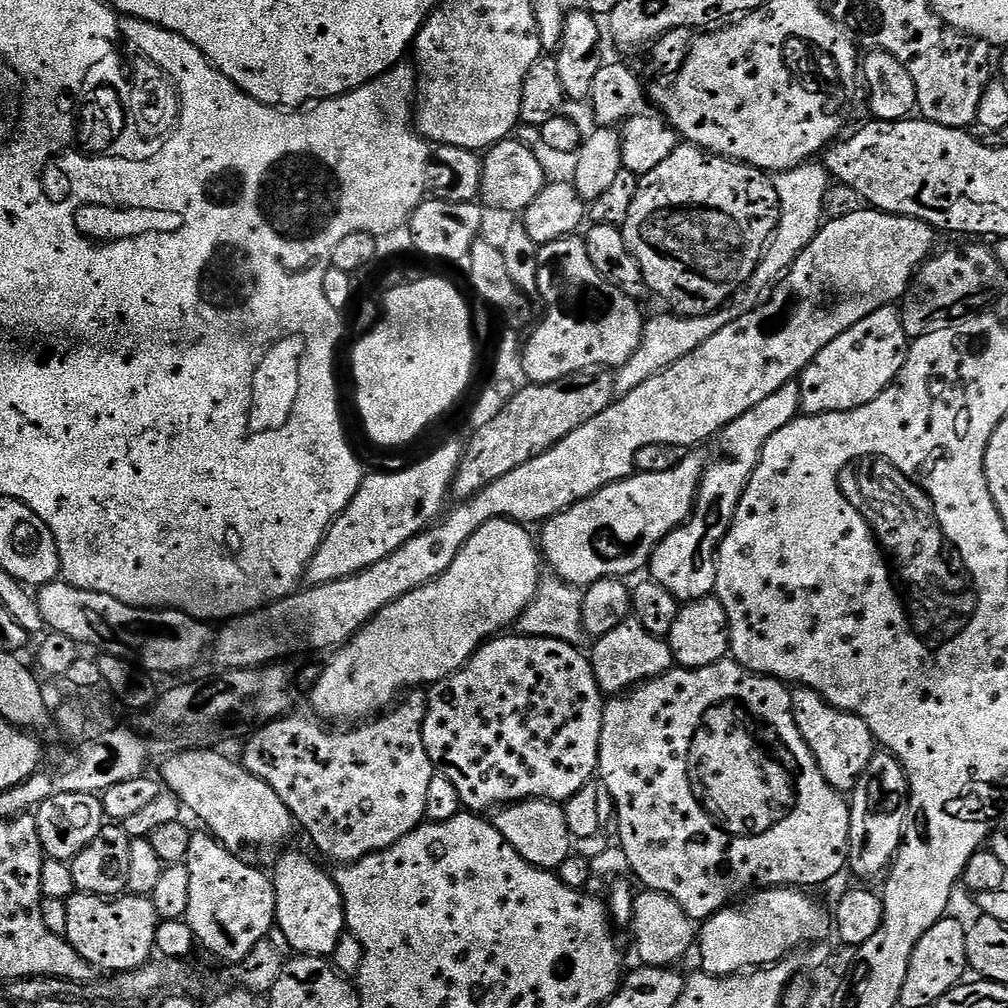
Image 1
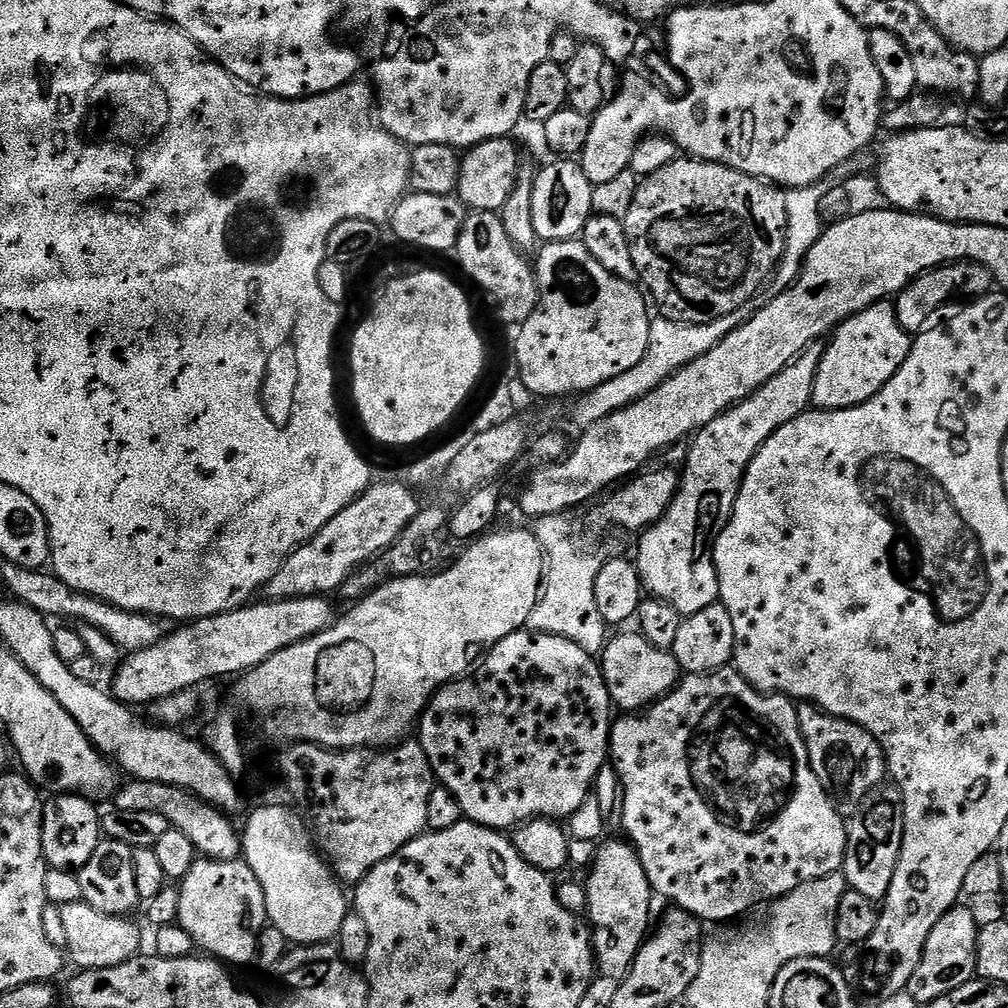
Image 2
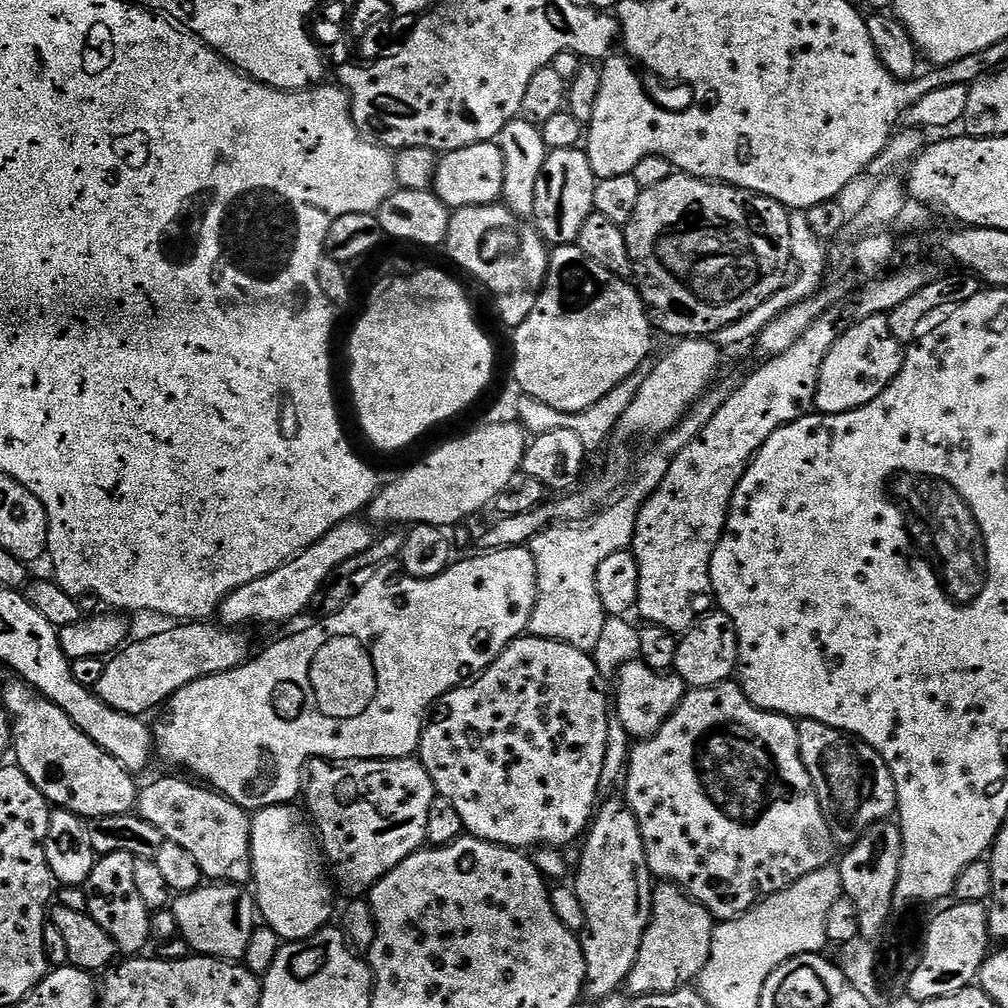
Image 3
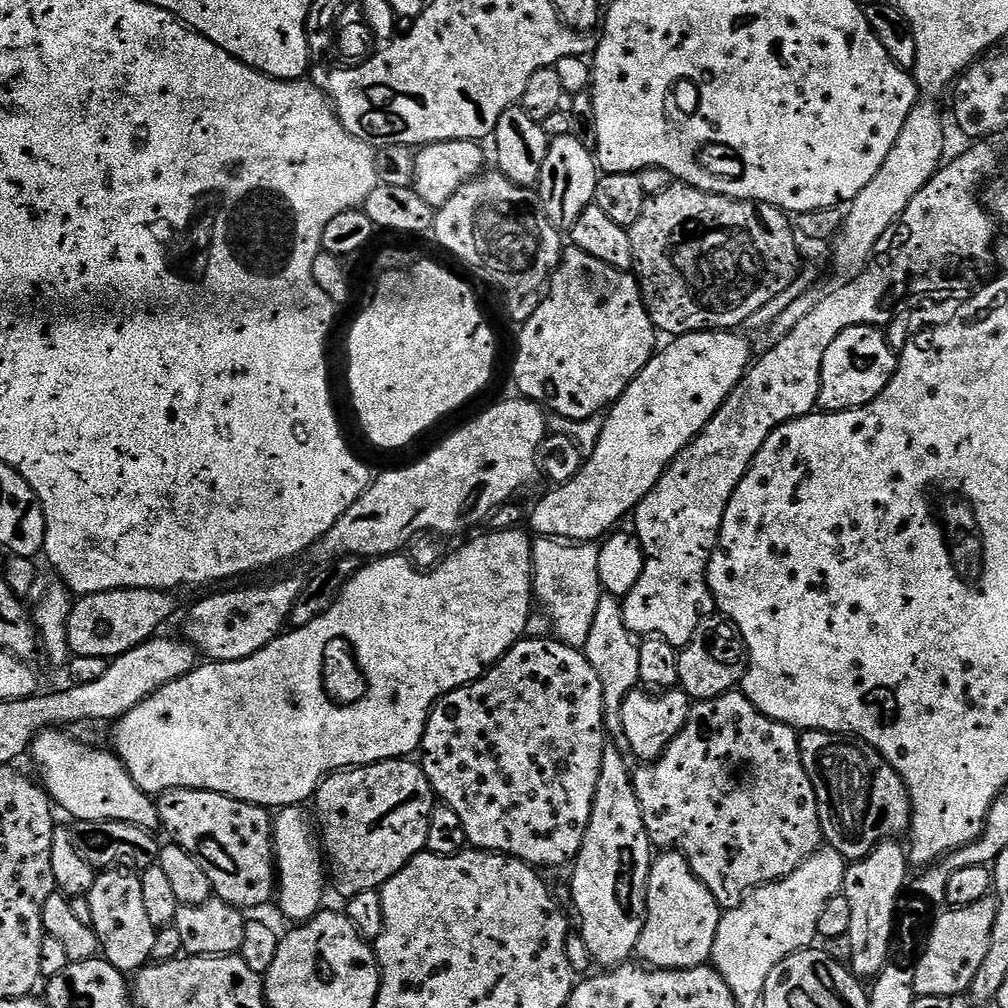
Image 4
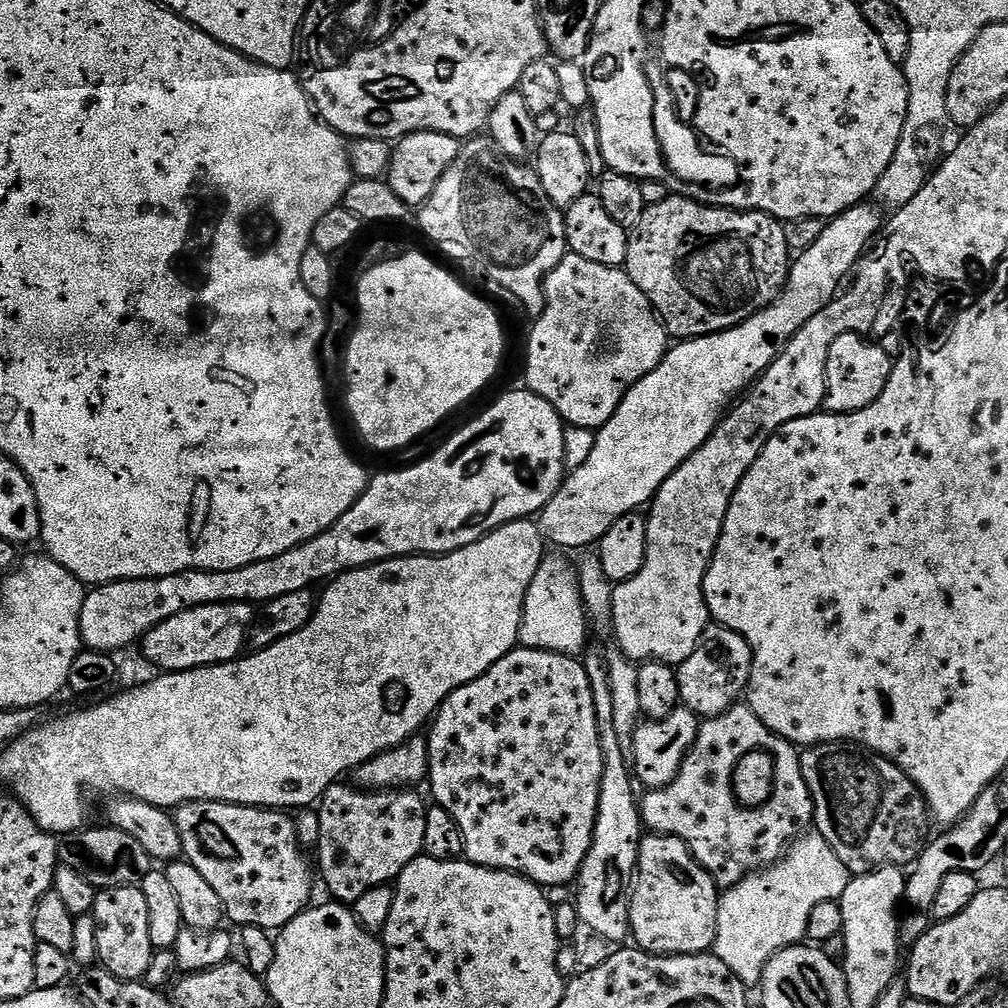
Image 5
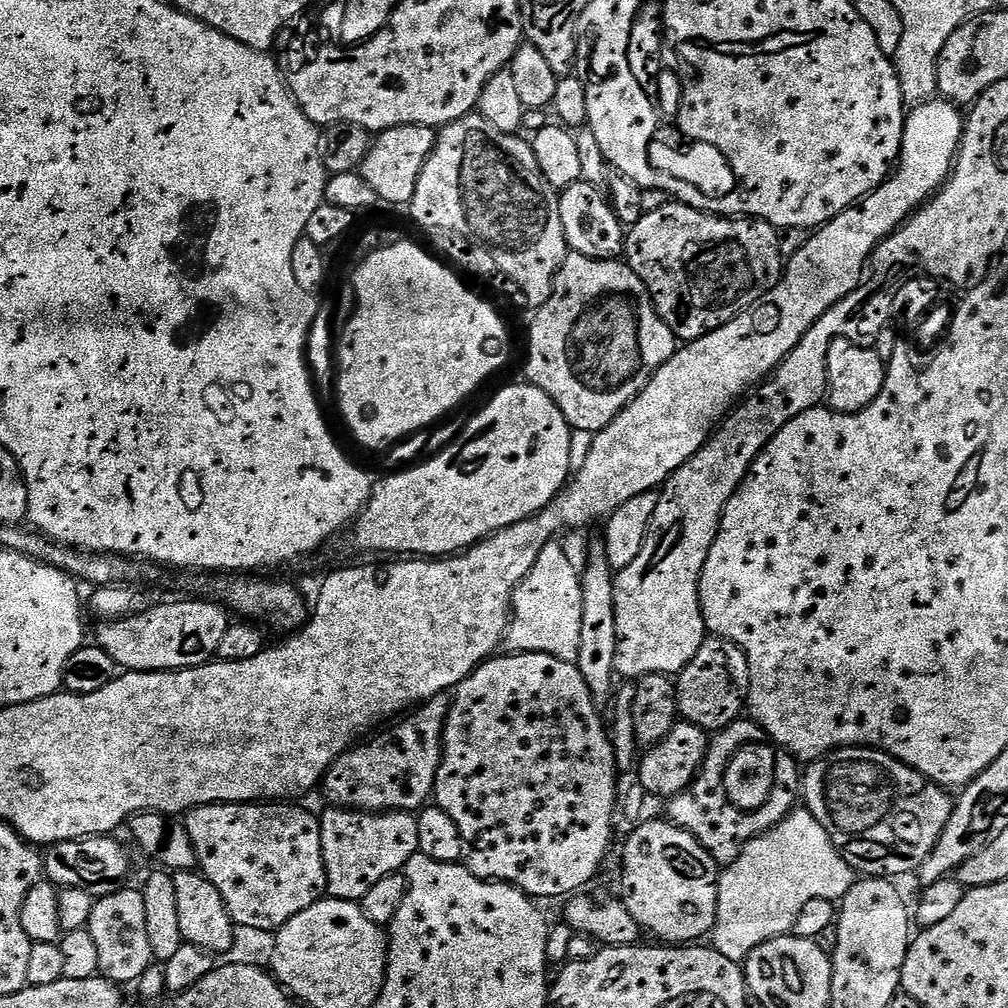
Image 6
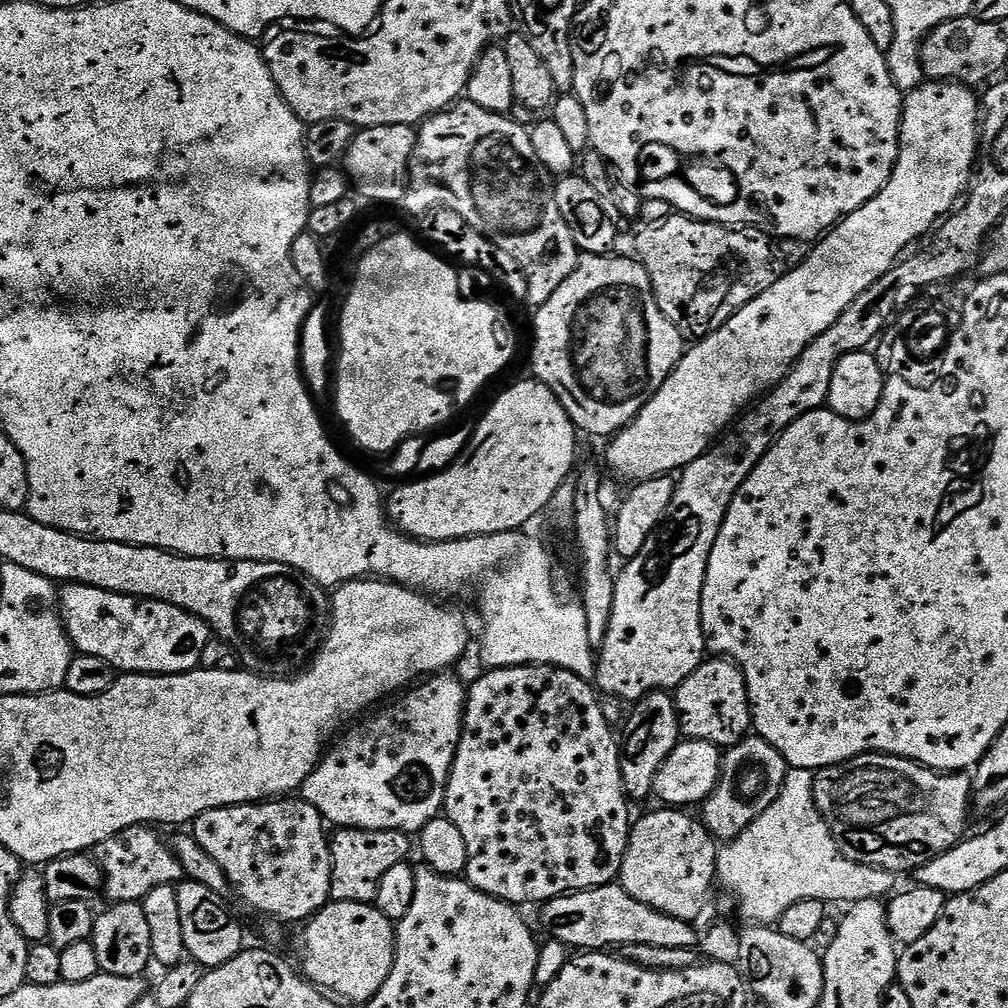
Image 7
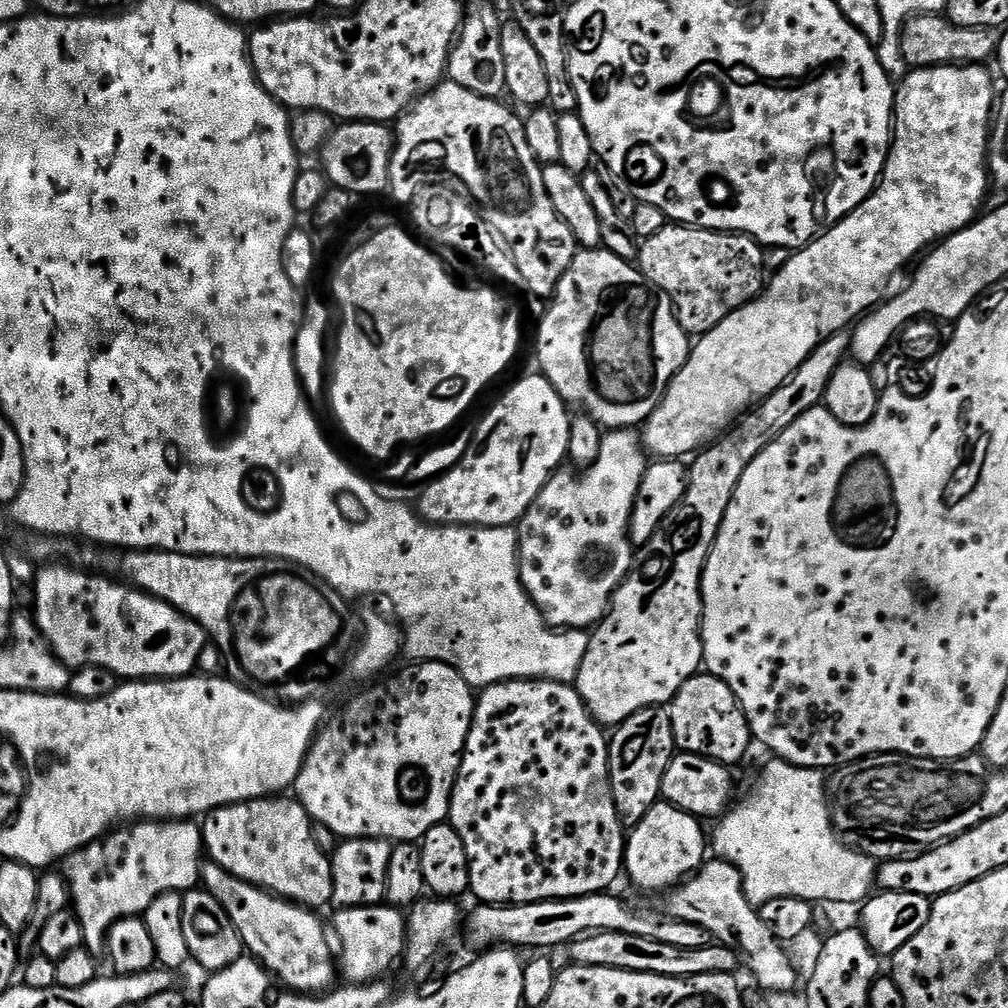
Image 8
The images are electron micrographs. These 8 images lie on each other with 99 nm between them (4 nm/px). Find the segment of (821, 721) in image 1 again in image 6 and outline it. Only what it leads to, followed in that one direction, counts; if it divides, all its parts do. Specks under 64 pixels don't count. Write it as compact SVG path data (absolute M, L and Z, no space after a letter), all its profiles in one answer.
M838 748L835 752L829 752L822 760L811 761L802 772L803 803L808 811L814 814L814 818L818 818L818 822L822 822L826 834L830 834L830 842L834 842L834 846L840 851L844 861L852 867L852 871L868 878L897 878L896 876L904 876L907 872L915 873L923 866L926 858L930 858L938 838L942 838L942 830L946 830L946 822L950 822L954 800L953 797L948 796L951 796L949 789L932 783L921 772L917 772L916 769L903 764L901 760L896 760L888 753L875 748Z

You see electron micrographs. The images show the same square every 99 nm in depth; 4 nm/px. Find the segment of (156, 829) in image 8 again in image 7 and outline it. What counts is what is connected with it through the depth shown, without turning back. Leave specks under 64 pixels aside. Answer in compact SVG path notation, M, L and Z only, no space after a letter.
M137 826L127 828L110 838L106 838L94 849L94 859L100 866L102 873L102 892L109 896L112 904L123 904L125 902L140 902L146 893L154 890L154 886L163 884L176 884L184 876L182 866L178 858L174 855L171 847L159 836L159 831L153 830L148 826Z

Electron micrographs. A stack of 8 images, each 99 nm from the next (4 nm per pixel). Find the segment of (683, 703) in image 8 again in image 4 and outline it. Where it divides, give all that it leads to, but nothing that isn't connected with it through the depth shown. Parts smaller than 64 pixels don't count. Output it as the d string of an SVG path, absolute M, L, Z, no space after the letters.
M713 614L698 626L694 638L680 652L678 662L679 687L693 701L713 700L733 691L748 672L748 648L736 623L727 616Z

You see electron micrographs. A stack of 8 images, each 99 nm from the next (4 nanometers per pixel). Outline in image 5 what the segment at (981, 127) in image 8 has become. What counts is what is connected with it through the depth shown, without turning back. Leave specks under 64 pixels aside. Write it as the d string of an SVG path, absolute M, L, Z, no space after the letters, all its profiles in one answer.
M868 202L855 204L840 216L831 217L822 230L822 236L791 261L788 283L784 285L783 292L761 312L756 312L749 320L735 324L724 332L694 336L690 340L673 343L664 353L662 362L658 362L658 366L650 370L646 378L639 380L624 395L610 422L606 422L596 432L590 458L586 458L582 466L571 469L565 475L564 483L560 485L554 498L550 498L548 505L538 514L540 530L551 543L552 540L556 543L553 545L564 546L560 544L568 544L572 540L576 550L587 549L599 542L618 518L651 505L652 497L656 495L662 482L666 482L666 478L670 478L670 474L674 474L674 470L678 470L678 466L682 466L682 462L686 462L690 454L694 454L711 438L712 432L720 425L733 401L756 383L788 345L788 339L802 326L806 326L806 322L810 322L810 318L814 318L818 310L826 307L841 291L845 281L853 275L856 265L860 263L860 257L882 228L881 209L871 208L870 205Z

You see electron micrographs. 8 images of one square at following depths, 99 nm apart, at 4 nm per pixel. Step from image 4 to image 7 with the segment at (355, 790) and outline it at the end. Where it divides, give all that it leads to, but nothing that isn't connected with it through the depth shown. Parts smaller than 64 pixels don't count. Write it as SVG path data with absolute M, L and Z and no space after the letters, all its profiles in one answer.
M341 828L330 840L332 849L332 900L372 904L378 894L378 882L390 866L398 866L409 859L408 851L414 844L409 833L394 830L366 830Z

